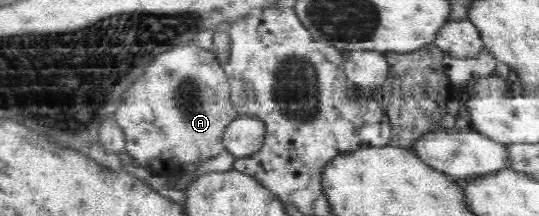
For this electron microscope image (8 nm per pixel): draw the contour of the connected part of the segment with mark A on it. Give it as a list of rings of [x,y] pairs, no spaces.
[[[190,42],[156,56],[143,74],[128,86],[114,116],[125,138],[124,153],[132,156],[137,166],[148,168],[152,160],[172,166],[191,162],[197,164],[216,157],[225,149],[223,138],[226,126],[238,115],[231,102],[230,79],[226,77],[224,65],[214,51]]]

